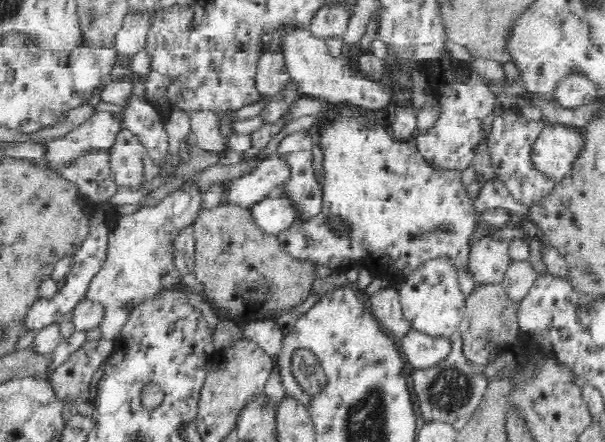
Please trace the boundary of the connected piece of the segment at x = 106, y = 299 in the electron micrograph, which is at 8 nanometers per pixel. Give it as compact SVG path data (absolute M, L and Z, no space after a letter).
M181 181L180 186L183 187L166 195L156 206L140 207L137 213L123 214L111 223L106 261L85 293L85 299L100 303L106 311L99 325L102 338L116 341L136 307L154 301L160 292L179 282L172 261L170 236L177 229L193 226L198 214L205 208L205 193L194 181Z

